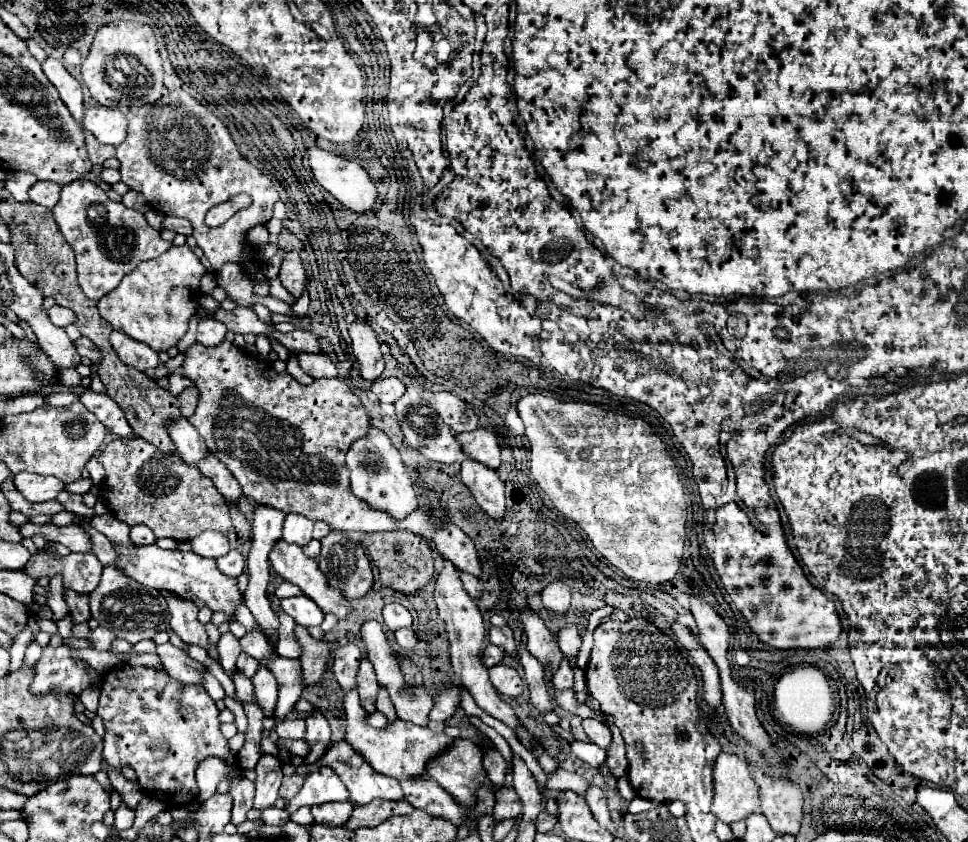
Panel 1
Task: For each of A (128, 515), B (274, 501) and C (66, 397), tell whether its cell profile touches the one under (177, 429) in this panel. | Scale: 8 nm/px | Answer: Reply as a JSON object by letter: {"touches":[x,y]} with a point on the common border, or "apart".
{"A":{"touches":[184,460]},"B":{"touches":[199,434]},"C":"apart"}

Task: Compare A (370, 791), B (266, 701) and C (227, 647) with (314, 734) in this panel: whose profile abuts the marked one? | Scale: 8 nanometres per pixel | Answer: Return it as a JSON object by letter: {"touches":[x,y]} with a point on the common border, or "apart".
{"A":{"touches":[320,758]},"B":"apart","C":"apart"}

